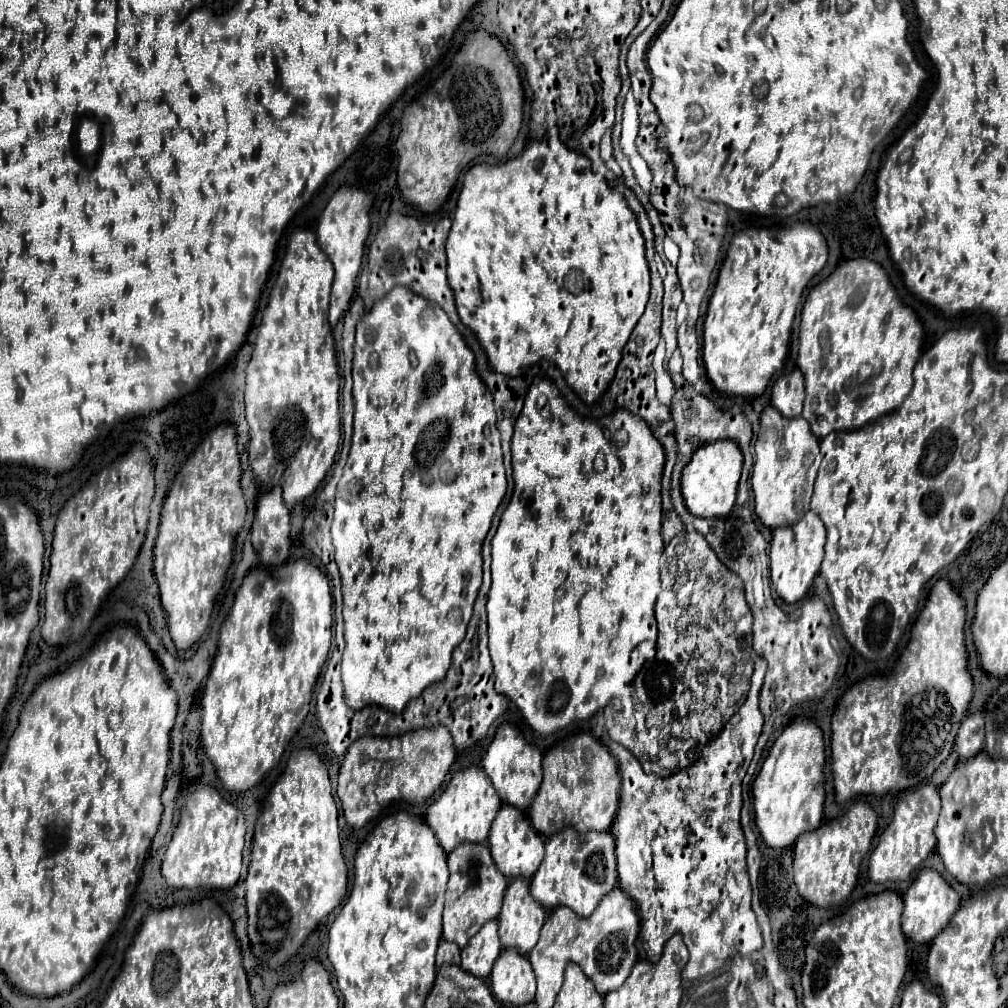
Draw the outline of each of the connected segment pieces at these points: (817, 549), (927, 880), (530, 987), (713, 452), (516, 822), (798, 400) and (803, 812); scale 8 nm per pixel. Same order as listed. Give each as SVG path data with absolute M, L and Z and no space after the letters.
M807 511L803 519L787 527L775 527L769 551L769 567L771 567L771 589L785 599L785 603L797 603L807 595L815 575L819 573L819 565L823 559L825 545L825 525L817 513Z
M921 869L919 875L915 877L915 881L911 883L911 887L905 891L903 903L905 903L905 909L903 909L903 915L901 915L903 933L915 943L929 943L949 923L949 919L955 915L955 911L959 909L961 897L945 881L945 877L941 873L937 873L933 869Z
M501 951L493 965L489 983L495 999L501 1003L517 1007L535 999L535 975L531 963L525 955L519 955L519 951Z
M715 441L699 447L681 477L681 491L689 513L701 519L725 519L735 505L741 465L743 455L735 441Z
M507 803L499 809L487 841L497 869L509 879L531 877L543 861L543 837L531 827L531 821L523 811L519 811L517 807L507 807Z
M799 369L789 375L779 377L771 389L771 405L779 409L785 417L795 419L803 411L805 401L805 379Z
M793 719L775 739L753 783L753 799L755 825L763 841L773 849L791 847L801 833L821 825L825 801L825 743L813 719Z

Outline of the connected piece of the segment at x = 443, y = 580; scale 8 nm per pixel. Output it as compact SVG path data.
M395 287L385 297L375 301L369 313L363 315L357 327L355 337L355 357L353 357L353 403L355 403L355 423L353 423L353 439L347 457L347 465L343 477L337 485L335 497L335 517L333 517L333 547L335 561L341 573L343 583L343 637L345 637L345 653L341 665L341 679L345 687L345 701L351 709L359 709L363 705L379 705L383 709L401 713L405 705L419 697L421 691L433 683L445 679L447 669L451 665L451 653L461 643L473 605L481 587L481 567L483 555L481 545L485 535L491 529L491 521L495 511L499 509L505 491L505 471L503 471L503 455L501 455L501 435L495 425L495 409L493 395L487 391L485 383L477 375L475 355L467 347L465 339L459 335L457 327L449 321L449 315L427 303L415 291L407 291L407 287Z

